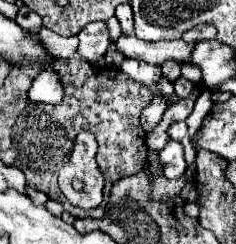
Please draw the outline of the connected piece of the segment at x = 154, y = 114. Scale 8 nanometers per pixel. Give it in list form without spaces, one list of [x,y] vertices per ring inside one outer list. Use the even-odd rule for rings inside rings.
[[[155,95],[153,101],[147,105],[147,109],[143,109],[143,115],[141,115],[141,125],[143,129],[149,133],[155,125],[159,125],[165,109],[167,109],[169,101],[163,97],[163,95]]]

